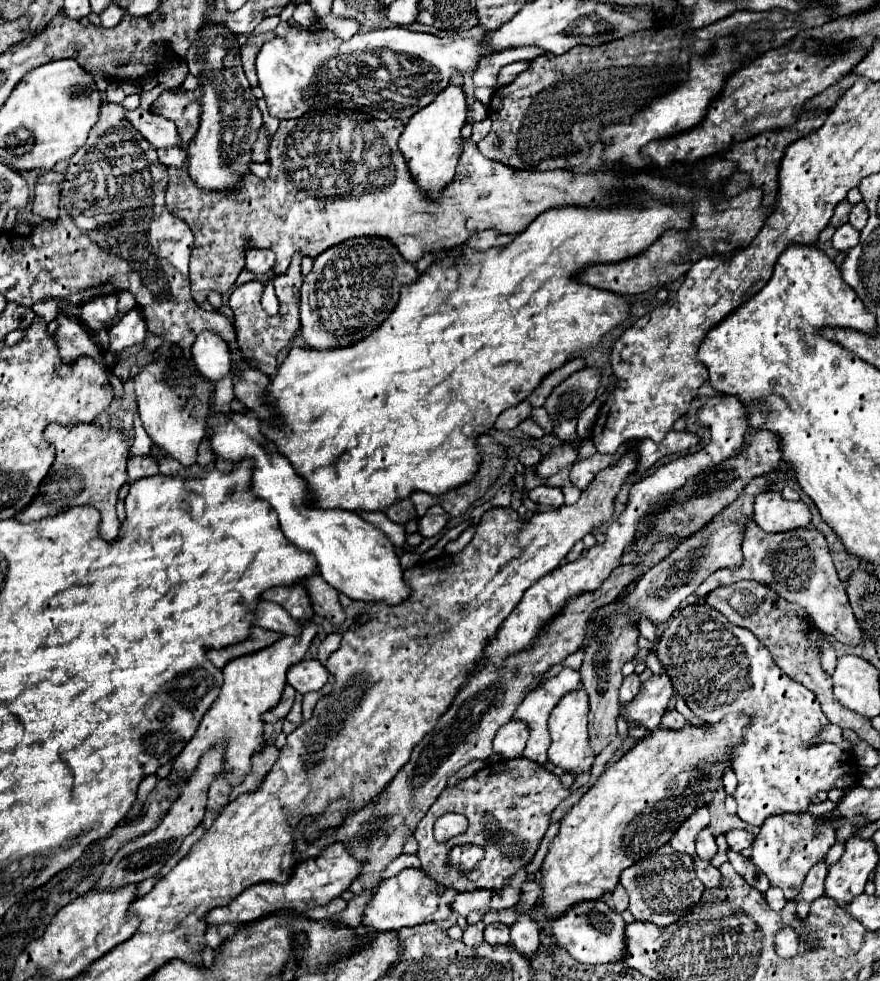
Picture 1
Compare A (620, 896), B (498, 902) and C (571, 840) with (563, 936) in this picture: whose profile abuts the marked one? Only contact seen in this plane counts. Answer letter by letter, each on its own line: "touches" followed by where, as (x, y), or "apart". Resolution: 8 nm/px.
A: touches (610, 907)
B: apart
C: touches (571, 906)

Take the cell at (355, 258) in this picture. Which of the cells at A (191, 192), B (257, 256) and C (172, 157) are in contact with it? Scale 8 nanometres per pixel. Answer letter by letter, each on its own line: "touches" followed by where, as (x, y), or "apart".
A: touches (370, 235)
B: apart
C: apart

